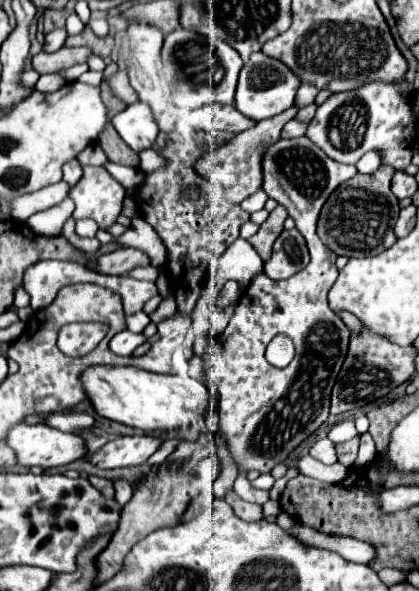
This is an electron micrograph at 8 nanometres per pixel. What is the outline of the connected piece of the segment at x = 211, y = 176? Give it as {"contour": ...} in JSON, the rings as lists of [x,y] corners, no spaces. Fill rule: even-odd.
{"contour":[[[289,108],[289,110],[285,110],[285,112],[281,112],[281,114],[273,116],[273,118],[259,120],[257,126],[237,134],[229,144],[211,150],[207,156],[203,156],[203,160],[197,162],[195,168],[201,174],[205,174],[207,180],[217,180],[225,188],[227,200],[239,204],[247,196],[261,190],[261,186],[263,186],[263,168],[261,168],[261,164],[263,164],[265,150],[279,140],[279,132],[281,132],[283,124],[289,122],[291,118],[295,118],[295,114],[297,114],[297,108]]]}

